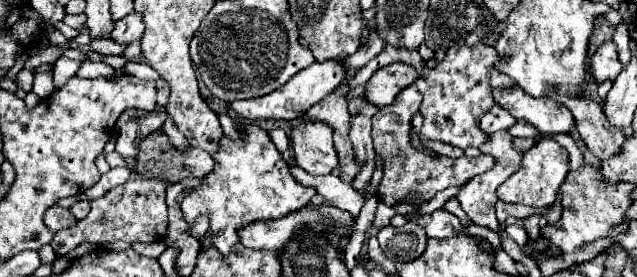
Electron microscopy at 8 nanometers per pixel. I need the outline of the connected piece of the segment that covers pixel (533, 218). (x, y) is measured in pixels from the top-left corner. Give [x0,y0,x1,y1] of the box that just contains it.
[523,214,544,239]

